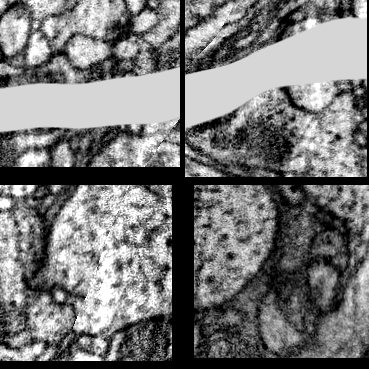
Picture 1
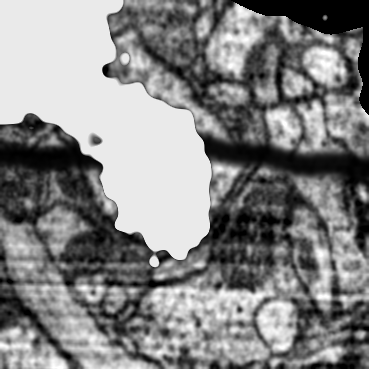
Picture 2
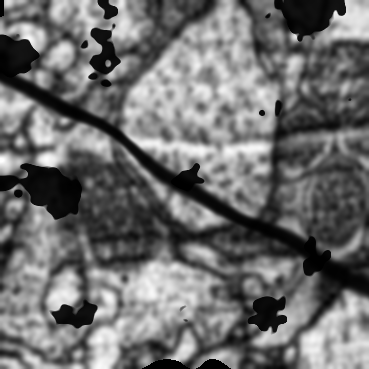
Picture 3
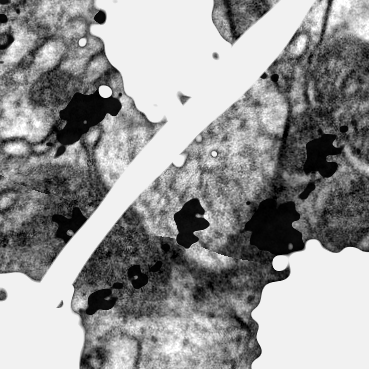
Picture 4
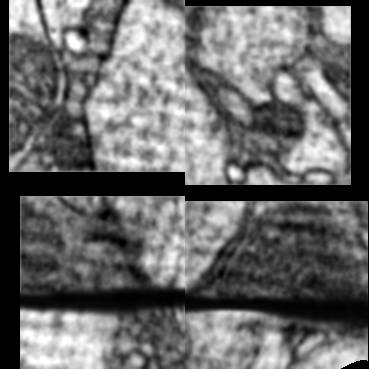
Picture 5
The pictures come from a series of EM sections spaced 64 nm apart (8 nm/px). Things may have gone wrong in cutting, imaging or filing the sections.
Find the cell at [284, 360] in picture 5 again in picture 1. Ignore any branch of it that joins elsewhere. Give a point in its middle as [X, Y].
[314, 90]

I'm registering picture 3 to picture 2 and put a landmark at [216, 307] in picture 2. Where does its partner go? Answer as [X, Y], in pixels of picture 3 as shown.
[157, 290]

